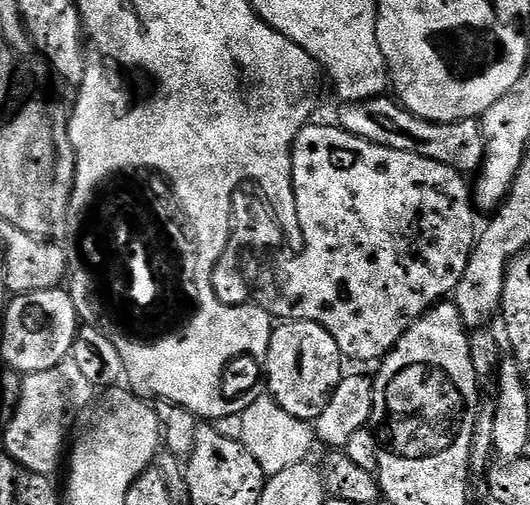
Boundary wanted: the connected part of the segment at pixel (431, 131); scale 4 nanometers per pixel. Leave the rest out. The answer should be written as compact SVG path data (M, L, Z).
M388 97L368 99L364 103L344 103L341 108L339 126L371 143L418 153L461 173L479 172L484 163L488 141L484 138L484 128L480 119L459 119L457 123L432 123L410 113L399 102L391 103Z

